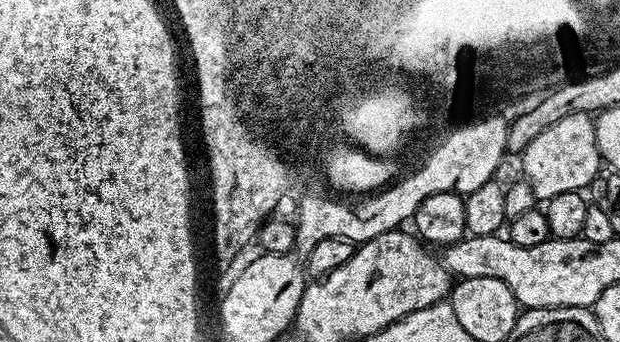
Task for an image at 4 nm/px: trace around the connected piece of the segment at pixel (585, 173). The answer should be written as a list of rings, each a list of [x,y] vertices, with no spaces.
[[[573,113],[566,118],[553,121],[551,127],[539,131],[529,140],[529,145],[520,154],[521,169],[524,180],[528,181],[529,186],[538,202],[544,203],[550,201],[555,195],[564,193],[576,193],[578,191],[588,190],[590,183],[599,176],[603,169],[603,158],[599,147],[597,146],[597,127],[594,118],[588,113]]]

